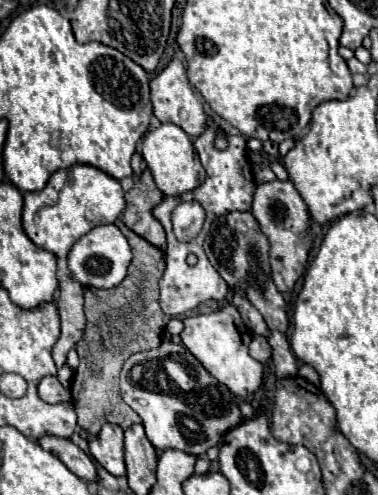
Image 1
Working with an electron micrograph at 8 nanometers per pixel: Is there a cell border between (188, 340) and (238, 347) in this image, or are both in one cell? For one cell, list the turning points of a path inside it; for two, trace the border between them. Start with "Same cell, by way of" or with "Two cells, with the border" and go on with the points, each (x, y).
Same cell, by way of (211, 340)

